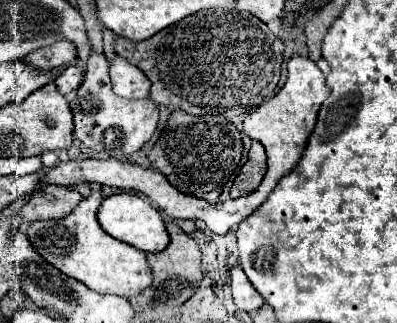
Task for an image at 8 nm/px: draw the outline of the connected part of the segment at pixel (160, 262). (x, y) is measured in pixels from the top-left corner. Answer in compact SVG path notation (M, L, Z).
M167 223L167 231L171 235L171 243L165 251L161 253L147 253L147 261L153 269L153 291L155 291L155 299L163 301L165 305L171 307L179 307L181 303L185 303L195 289L201 283L201 251L197 247L197 243L175 223Z

